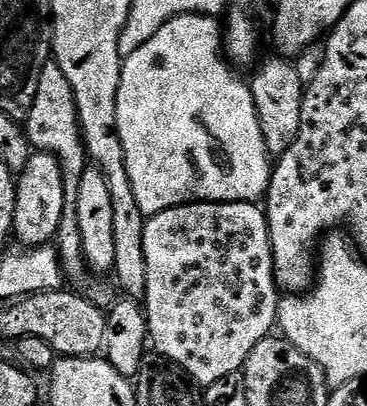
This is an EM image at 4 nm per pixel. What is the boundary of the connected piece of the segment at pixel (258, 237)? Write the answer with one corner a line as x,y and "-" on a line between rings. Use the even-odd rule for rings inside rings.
188,202
185,206
167,208
163,212
152,215
146,221
143,232
143,252
147,252
147,288
143,299
143,309
149,325
149,342
156,353
163,355
164,358
175,363
180,370
185,371
198,387
210,386
215,384
215,380
223,380
223,376
238,373
244,367
247,356
251,356
251,348
255,348
259,340
268,338
274,333
278,325
279,291
273,271
269,222
260,205
252,202

